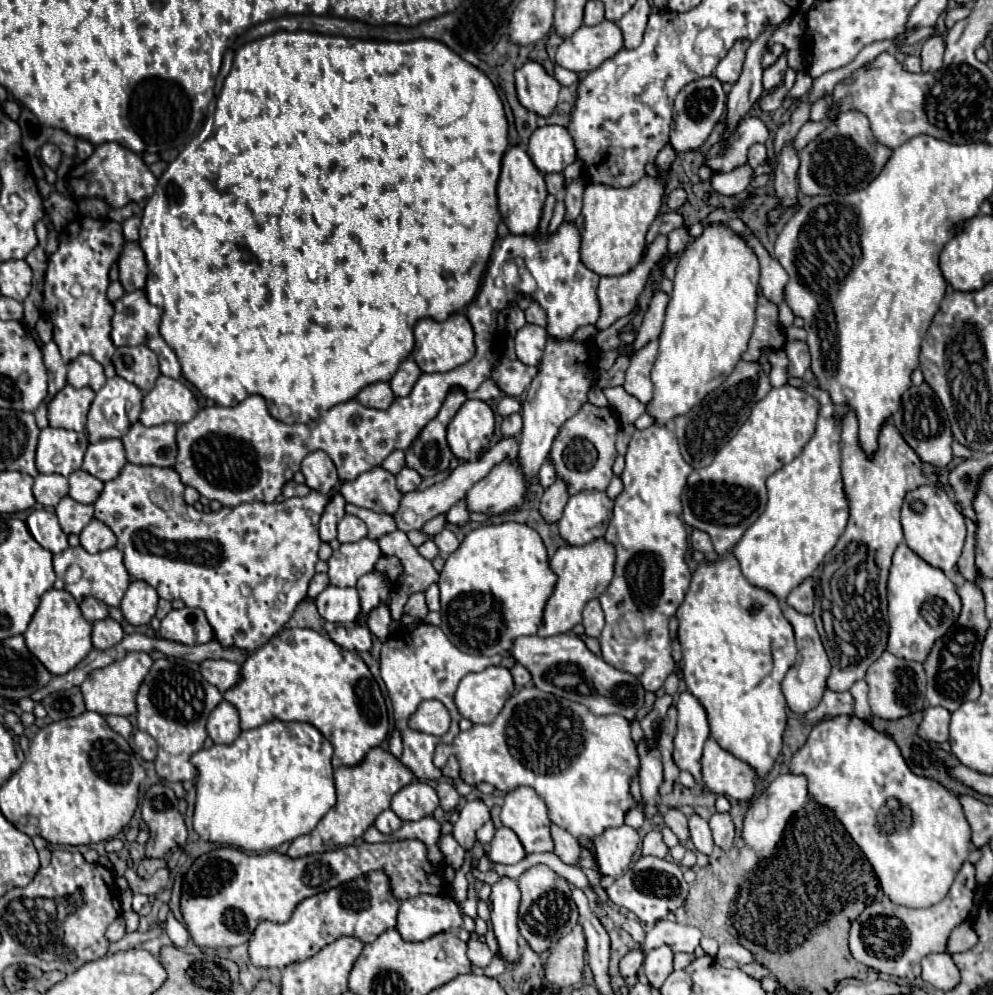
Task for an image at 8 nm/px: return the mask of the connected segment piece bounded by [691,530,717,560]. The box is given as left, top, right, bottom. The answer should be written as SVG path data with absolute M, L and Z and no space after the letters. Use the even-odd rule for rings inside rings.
M693 530L693 532L691 532L691 544L693 544L695 550L703 552L703 554L707 556L707 560L717 558L717 554L715 554L715 550L713 550L713 546L711 546L711 538L709 538L707 532L703 532L703 530Z

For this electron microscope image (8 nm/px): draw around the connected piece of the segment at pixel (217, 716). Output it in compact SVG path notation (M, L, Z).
M221 702L207 720L207 734L215 744L233 744L241 734L239 714L229 702Z

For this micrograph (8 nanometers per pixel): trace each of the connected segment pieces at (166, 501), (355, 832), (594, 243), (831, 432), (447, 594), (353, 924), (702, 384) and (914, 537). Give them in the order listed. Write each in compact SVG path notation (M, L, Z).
M125 464L121 474L107 482L95 502L95 518L109 526L117 536L117 548L123 552L127 572L135 580L151 584L159 598L183 600L187 606L201 608L213 628L215 640L223 648L255 652L271 640L293 616L295 608L307 598L307 588L315 576L317 550L321 544L317 524L329 496L311 492L303 498L289 498L273 504L223 506L217 512L197 512L183 500L179 474L157 466Z
M371 748L367 756L357 766L341 766L335 770L335 786L337 786L337 804L331 808L321 822L315 826L313 832L299 836L291 842L287 856L299 858L307 854L327 852L335 848L343 848L353 844L357 838L363 836L363 832L375 822L375 818L389 808L391 798L407 784L413 782L413 772L403 766L391 752L383 748Z
M667 146L655 158L657 176L645 174L639 182L627 188L617 188L609 184L593 184L593 182L587 184L585 196L583 196L583 210L581 210L581 216L577 218L577 226L583 236L581 260L587 268L597 272L599 276L619 276L631 270L635 262L639 262L645 250L647 228L657 218L659 208L663 204L665 186L667 186L663 176L671 172L673 160L675 160L675 150Z
M789 378L789 384L817 398L817 430L803 452L767 480L769 502L765 512L733 548L745 578L755 586L771 590L781 602L813 574L849 520L849 500L841 478L841 426L835 416L835 404L823 388L803 378Z
M519 522L485 524L471 530L461 546L447 556L439 574L441 630L467 654L505 654L519 636L533 636L543 608L555 588L541 536Z
M371 872L341 888L321 892L305 898L285 924L261 922L253 938L249 940L249 958L259 968L285 968L293 962L301 962L317 954L323 946L335 942L339 936L355 936L361 942L373 942L379 934L395 928L397 900L391 894L391 886L383 872Z
M725 222L705 226L703 234L689 242L677 264L673 294L659 336L659 356L651 370L655 398L647 410L653 414L655 422L667 424L675 416L687 414L731 374L751 338L757 288L757 254L745 238L733 232Z
M919 486L917 490L909 492L901 508L901 524L907 546L927 564L943 572L949 572L957 566L967 530L963 514L959 512L957 504L951 500L951 496L945 490L937 486Z

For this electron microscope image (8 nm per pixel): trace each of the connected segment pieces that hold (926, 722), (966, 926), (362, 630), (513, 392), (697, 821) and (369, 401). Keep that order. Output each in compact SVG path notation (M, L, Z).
M935 706L925 708L923 720L919 724L921 736L925 736L927 740L931 740L935 744L945 742L949 738L949 718L951 718L949 710L935 708Z
M965 920L963 924L959 924L947 942L947 954L957 954L957 952L967 952L977 944L977 932L973 928L973 920Z
M355 624L351 628L339 626L333 632L329 632L331 640L335 640L339 646L347 650L357 650L357 652L369 652L373 648L371 640L371 630L365 624Z
M501 358L493 370L493 380L507 396L517 398L529 388L537 372L539 372L539 366L523 366L519 360L513 362L509 358Z
M693 814L689 818L689 832L691 832L691 842L693 842L695 850L709 856L713 850L713 838L711 838L711 828L709 828L707 820Z
M375 382L375 384L369 384L365 386L357 396L355 400L367 408L389 408L391 402L393 402L393 392L389 388L387 382Z

